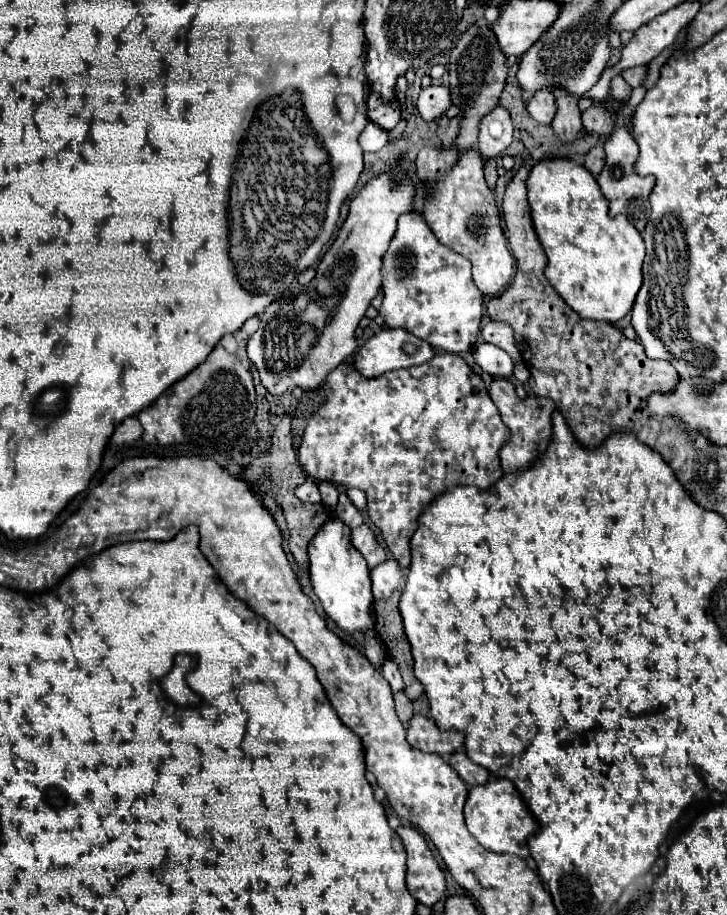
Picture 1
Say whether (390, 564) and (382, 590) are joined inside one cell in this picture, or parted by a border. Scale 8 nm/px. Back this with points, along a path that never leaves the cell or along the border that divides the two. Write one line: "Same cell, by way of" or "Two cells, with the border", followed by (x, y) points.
Same cell, by way of (379, 580)

